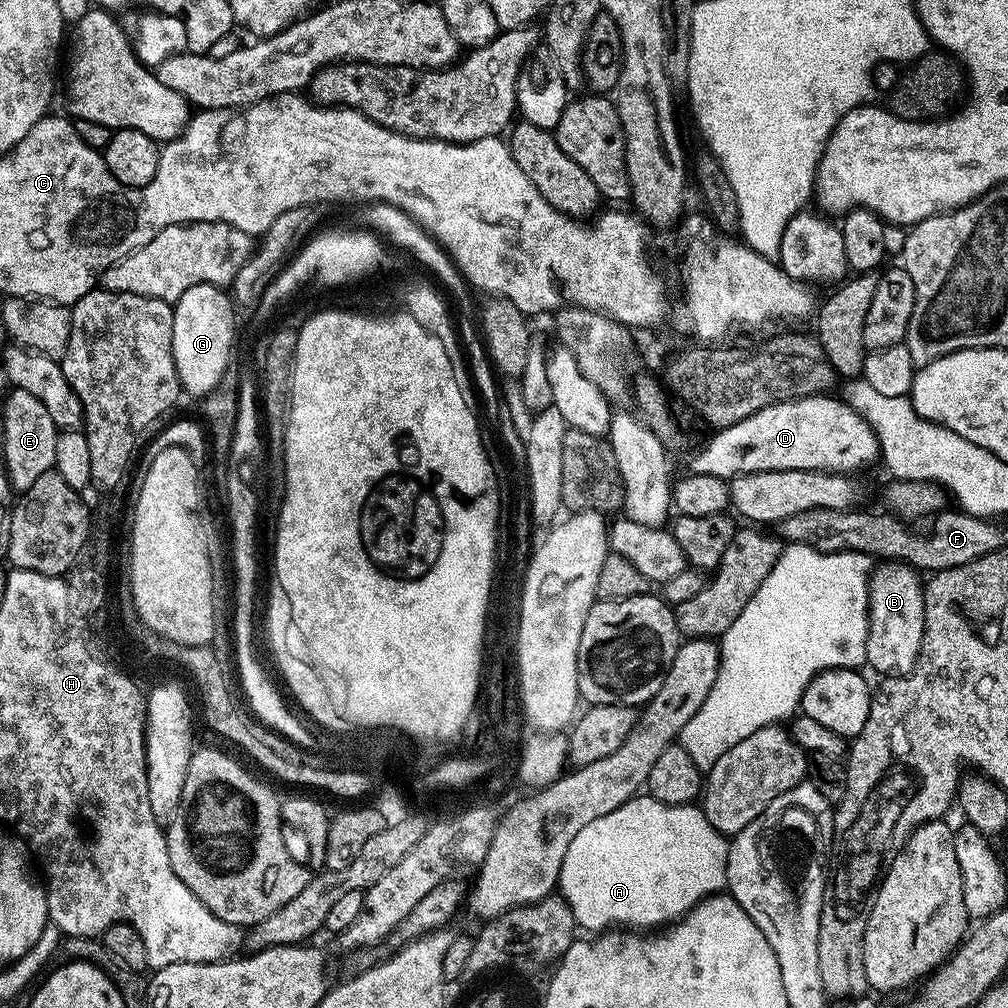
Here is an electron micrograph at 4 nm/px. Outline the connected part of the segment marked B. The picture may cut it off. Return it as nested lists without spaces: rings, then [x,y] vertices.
[[[880,562],[872,569],[871,576],[868,577],[868,658],[867,667],[872,667],[874,671],[881,672],[881,677],[904,676],[910,669],[916,665],[916,659],[920,653],[920,643],[924,633],[924,584],[922,576],[917,569],[905,562]]]

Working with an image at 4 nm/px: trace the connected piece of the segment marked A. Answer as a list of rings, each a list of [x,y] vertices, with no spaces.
[[[637,794],[631,800],[627,800],[618,810],[614,810],[602,818],[594,818],[594,822],[590,822],[590,826],[582,826],[582,830],[578,830],[578,834],[574,834],[574,842],[570,842],[570,850],[566,850],[566,858],[560,867],[558,892],[570,906],[577,925],[581,929],[589,928],[592,931],[589,933],[596,934],[601,930],[611,929],[613,926],[631,926],[636,930],[652,930],[657,926],[664,926],[669,922],[681,919],[685,912],[696,907],[704,897],[719,893],[725,887],[728,879],[726,866],[728,865],[729,843],[729,837],[714,830],[714,826],[710,826],[710,822],[699,807],[692,804],[663,804],[653,796]]]

